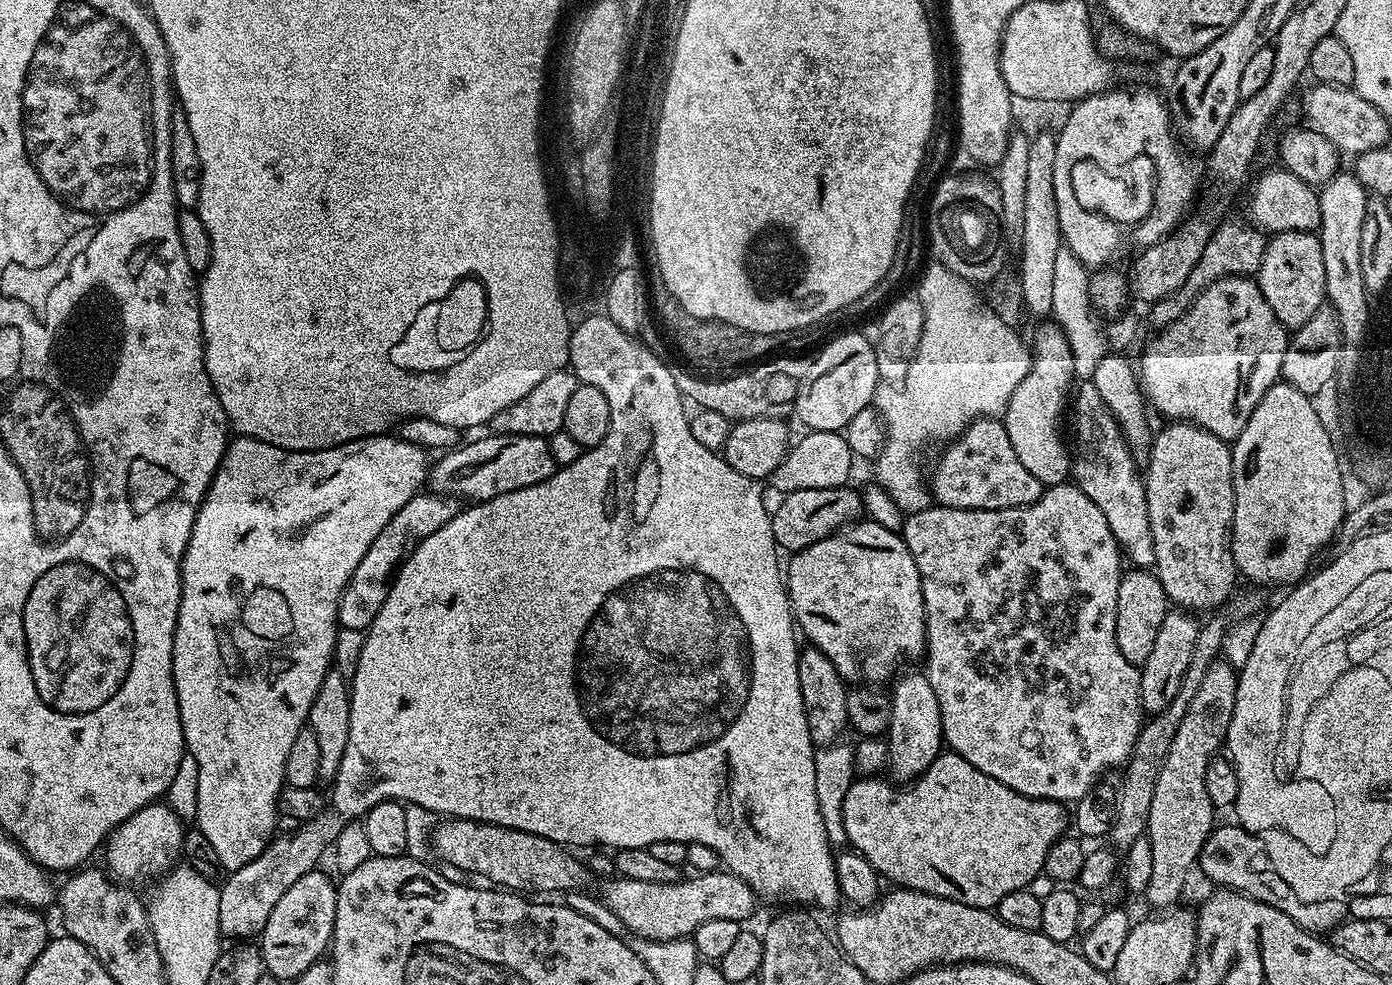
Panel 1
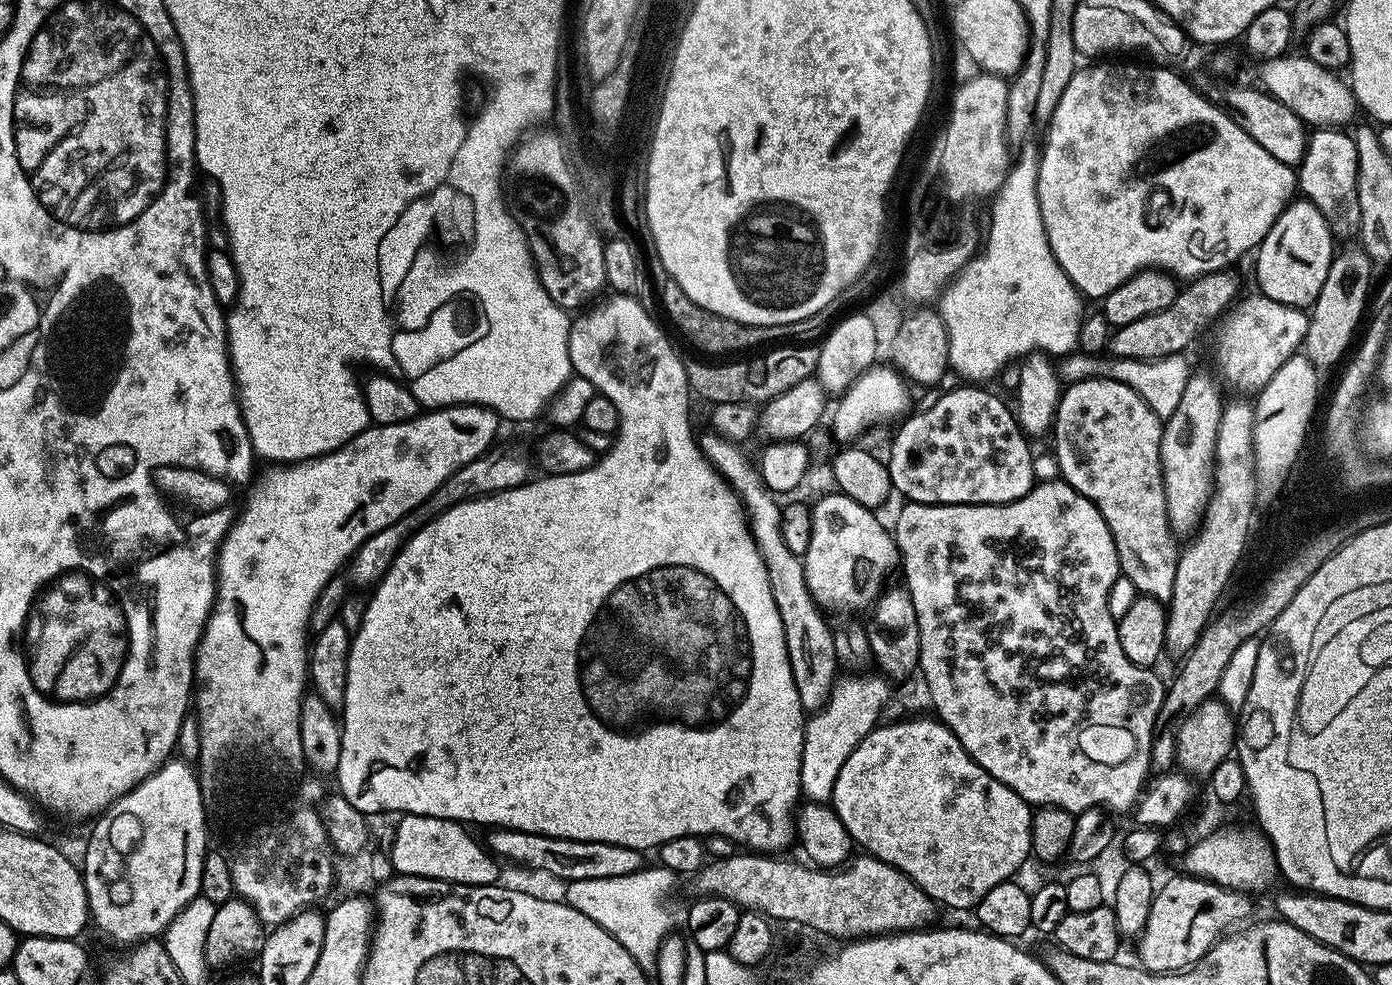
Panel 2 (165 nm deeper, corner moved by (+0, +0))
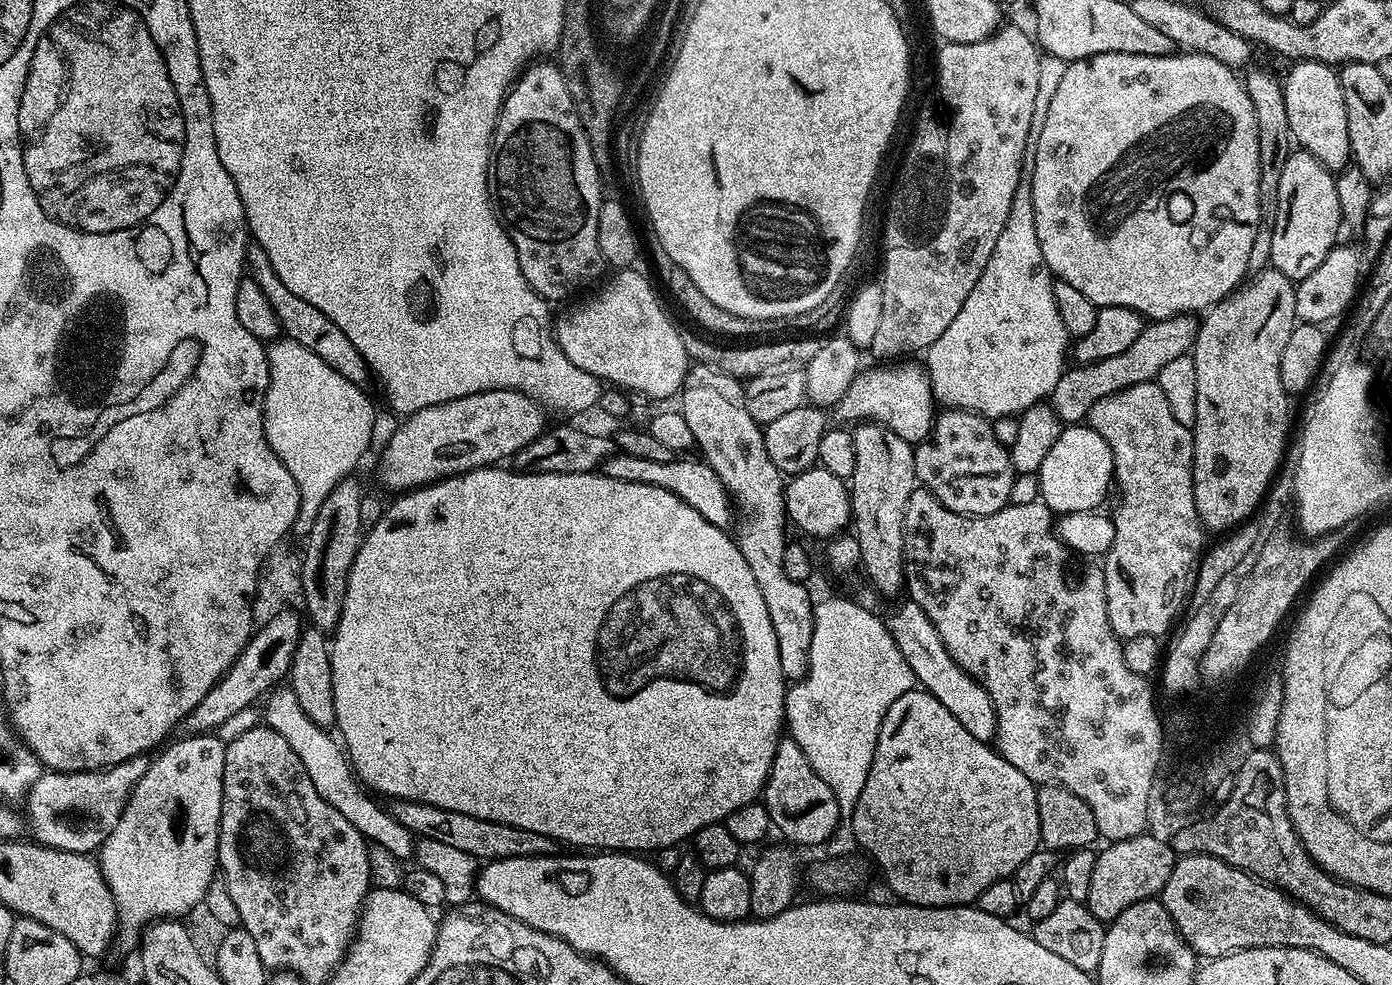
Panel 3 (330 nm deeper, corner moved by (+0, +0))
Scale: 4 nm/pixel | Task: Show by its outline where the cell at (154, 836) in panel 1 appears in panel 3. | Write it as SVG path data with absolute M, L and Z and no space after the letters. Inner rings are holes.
M188 734L182 739L171 741L162 751L157 760L153 759L149 763L146 774L136 786L126 806L122 810L122 818L118 818L118 826L110 830L110 834L105 838L103 844L98 849L98 863L100 873L104 875L106 886L116 903L116 922L118 925L118 944L124 948L135 949L142 936L142 930L149 924L163 920L165 918L184 918L191 908L200 908L204 902L204 895L211 884L211 880L218 875L218 842L220 841L220 815L222 814L222 774L224 773L225 762L225 741L214 734Z

